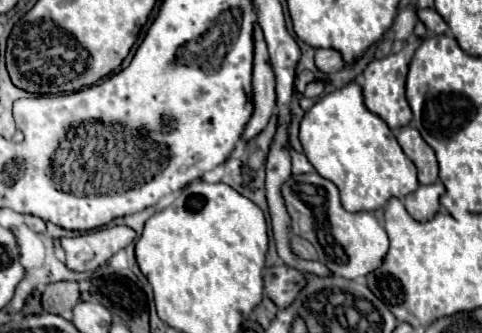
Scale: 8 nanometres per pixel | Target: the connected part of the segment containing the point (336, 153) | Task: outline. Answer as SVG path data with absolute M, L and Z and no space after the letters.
M349 82L315 102L301 120L299 140L313 168L339 188L341 204L349 212L377 210L391 196L403 198L419 186L415 164L403 154L389 126L367 110L357 82Z

